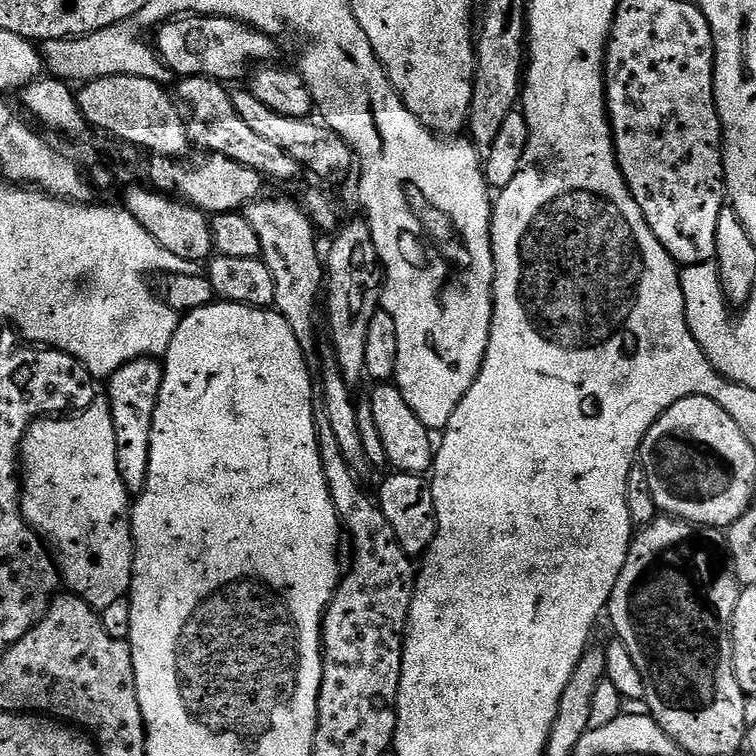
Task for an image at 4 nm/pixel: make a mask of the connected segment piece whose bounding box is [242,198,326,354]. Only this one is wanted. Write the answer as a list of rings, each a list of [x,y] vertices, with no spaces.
[[[257,198],[243,209],[243,216],[254,226],[258,234],[260,247],[259,259],[270,270],[274,278],[275,311],[294,330],[300,348],[306,354],[312,354],[316,348],[316,299],[321,299],[322,289],[326,284],[326,268],[322,256],[316,253],[317,229],[312,219],[299,203],[290,200],[264,200]]]

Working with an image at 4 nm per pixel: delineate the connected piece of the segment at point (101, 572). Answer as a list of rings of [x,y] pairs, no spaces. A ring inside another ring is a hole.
[[[98,398],[88,408],[75,414],[33,420],[20,443],[18,464],[22,469],[20,512],[33,532],[49,545],[56,544],[54,556],[63,583],[64,580],[68,583],[67,591],[85,600],[93,610],[103,610],[110,606],[110,602],[121,599],[129,585],[132,569],[132,538],[128,534],[120,536],[119,528],[120,515],[123,512],[125,515],[130,508],[130,488],[118,470],[114,418],[107,399]]]

